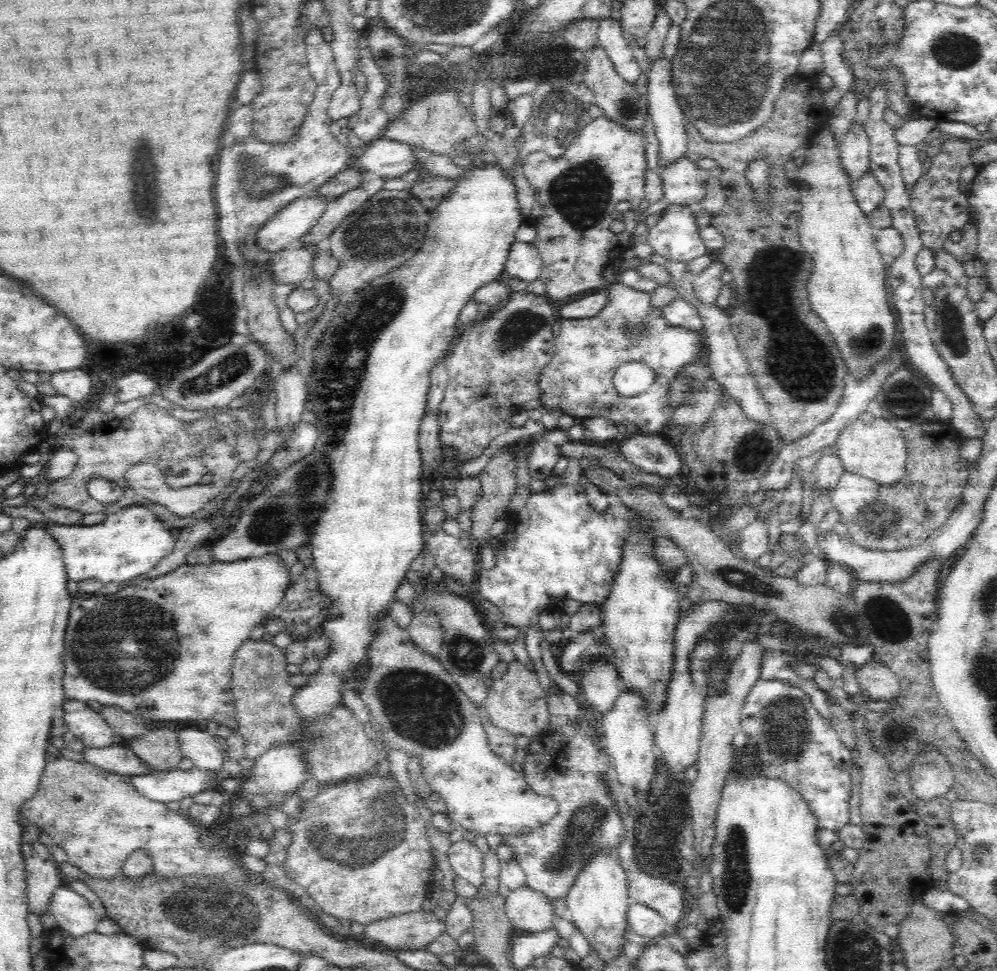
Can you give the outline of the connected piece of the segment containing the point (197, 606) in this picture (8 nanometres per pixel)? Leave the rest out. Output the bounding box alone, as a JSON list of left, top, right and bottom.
[63,554,290,731]

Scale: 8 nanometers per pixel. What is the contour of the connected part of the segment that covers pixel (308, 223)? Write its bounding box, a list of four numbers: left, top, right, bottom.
[255,194,336,253]

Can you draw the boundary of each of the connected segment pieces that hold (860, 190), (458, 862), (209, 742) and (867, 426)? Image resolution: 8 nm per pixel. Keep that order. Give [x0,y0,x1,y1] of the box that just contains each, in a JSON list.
[[853,170,885,220],[447,838,483,892],[179,728,225,771],[835,412,907,487]]

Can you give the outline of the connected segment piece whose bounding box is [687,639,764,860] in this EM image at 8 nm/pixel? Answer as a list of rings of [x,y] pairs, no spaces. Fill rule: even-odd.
[[[754,639],[746,641],[740,654],[730,666],[729,676],[726,677],[721,692],[718,695],[706,698],[701,744],[696,762],[697,777],[694,784],[691,784],[690,794],[687,796],[691,810],[695,851],[697,856],[701,856],[701,860],[704,860],[710,854],[715,839],[717,808],[733,761],[733,738],[741,729],[741,713],[745,699],[761,676],[762,654],[764,654],[764,649],[762,649],[760,641],[754,641]]]

